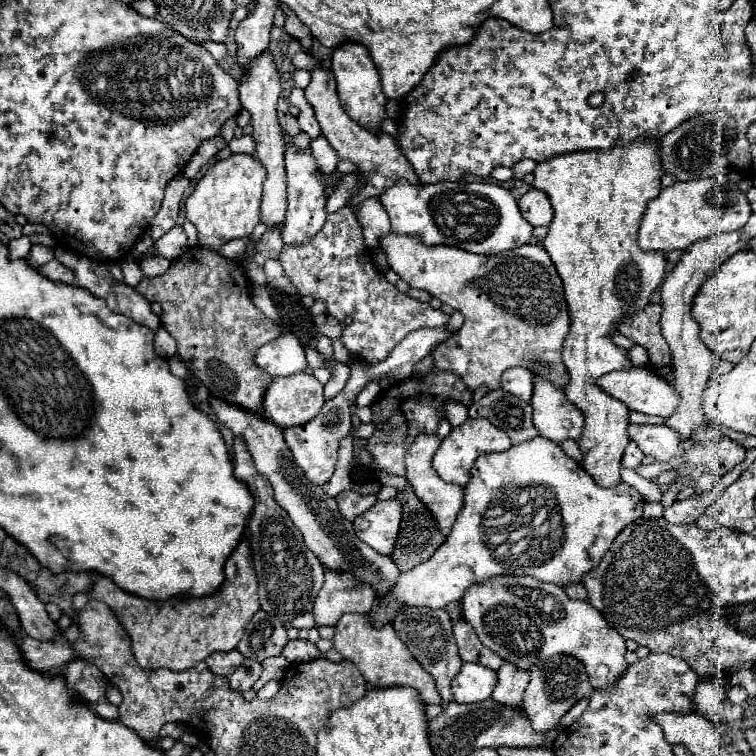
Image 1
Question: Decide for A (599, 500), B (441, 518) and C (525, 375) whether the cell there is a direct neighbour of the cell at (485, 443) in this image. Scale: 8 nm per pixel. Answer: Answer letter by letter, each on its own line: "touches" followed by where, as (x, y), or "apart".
A: touches (484, 455)
B: touches (438, 473)
C: apart

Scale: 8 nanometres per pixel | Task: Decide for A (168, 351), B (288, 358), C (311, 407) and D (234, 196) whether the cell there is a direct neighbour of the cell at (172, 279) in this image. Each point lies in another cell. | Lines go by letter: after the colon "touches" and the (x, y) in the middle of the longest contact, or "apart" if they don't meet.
A: touches (172, 337)
B: touches (257, 350)
C: touches (264, 395)
D: touches (207, 248)

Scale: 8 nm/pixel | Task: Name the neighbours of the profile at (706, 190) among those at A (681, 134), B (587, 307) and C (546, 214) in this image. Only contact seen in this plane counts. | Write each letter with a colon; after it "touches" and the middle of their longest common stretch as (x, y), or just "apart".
A: touches (702, 177)
B: touches (639, 227)
C: apart

